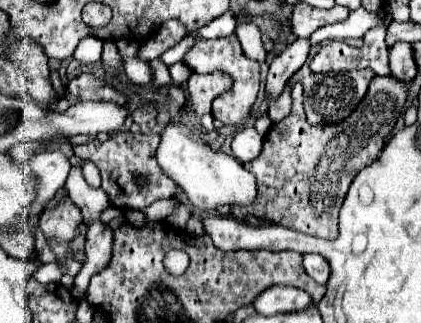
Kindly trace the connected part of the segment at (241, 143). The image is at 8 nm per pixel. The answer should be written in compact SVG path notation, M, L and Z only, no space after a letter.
M248 127L248 129L242 129L234 139L232 139L232 155L240 161L240 163L246 163L246 161L252 161L262 149L262 135L254 129L254 127Z

